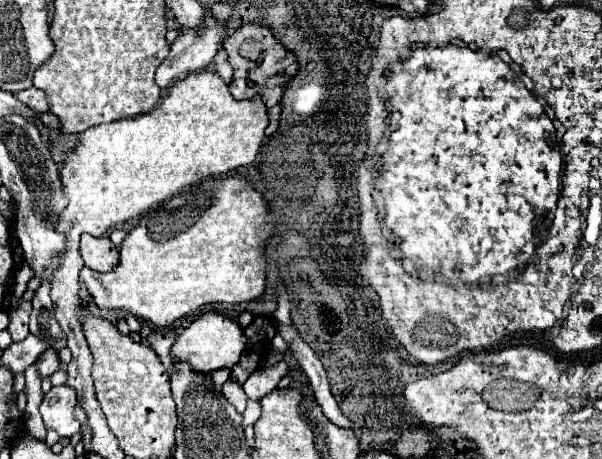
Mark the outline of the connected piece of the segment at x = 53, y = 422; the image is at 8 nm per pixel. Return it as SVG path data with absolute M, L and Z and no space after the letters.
M53 386L41 404L41 416L47 430L57 430L59 436L73 436L81 432L81 424L75 418L77 392L71 386Z

